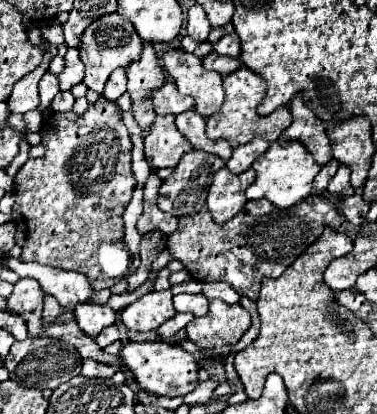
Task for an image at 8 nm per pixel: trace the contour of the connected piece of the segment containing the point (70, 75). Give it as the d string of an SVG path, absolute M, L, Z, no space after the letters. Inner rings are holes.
M67 48L65 70L57 76L61 90L71 90L71 86L83 82L83 72L85 72L85 68L83 68L83 62L79 60L77 48Z

